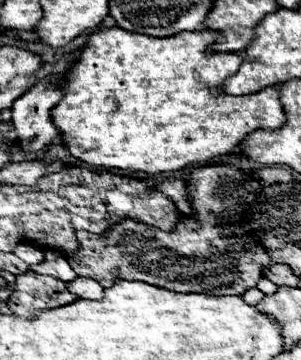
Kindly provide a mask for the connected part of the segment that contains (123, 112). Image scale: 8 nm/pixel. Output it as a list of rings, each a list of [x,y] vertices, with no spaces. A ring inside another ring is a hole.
[[[99,29],[95,33],[91,33],[87,45],[83,47],[83,51],[77,55],[75,63],[65,71],[65,79],[63,79],[63,99],[51,109],[51,119],[57,127],[57,131],[63,137],[63,143],[67,145],[69,153],[79,159],[85,161],[91,167],[107,167],[107,169],[123,169],[123,171],[143,171],[149,175],[155,173],[169,173],[169,171],[179,171],[187,165],[193,163],[201,163],[201,161],[209,161],[215,159],[219,155],[227,155],[231,153],[251,131],[255,129],[279,129],[285,121],[285,113],[283,107],[279,105],[279,85],[273,85],[271,89],[263,89],[255,95],[245,95],[245,97],[231,97],[225,95],[221,91],[221,83],[225,77],[235,75],[239,65],[241,65],[241,53],[209,53],[207,49],[211,47],[211,43],[217,39],[215,31],[189,31],[189,33],[179,33],[179,35],[171,35],[171,37],[149,37],[149,35],[135,35],[135,33],[127,33],[123,29]]]

